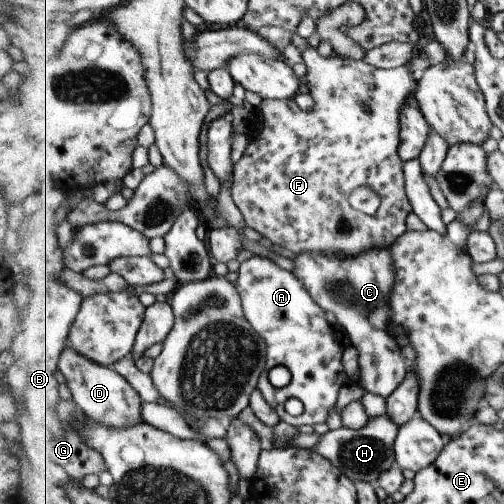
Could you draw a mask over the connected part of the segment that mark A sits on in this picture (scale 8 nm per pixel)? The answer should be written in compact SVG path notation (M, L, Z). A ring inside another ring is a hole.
M253 256L233 268L238 272L235 286L242 293L247 320L267 342L267 366L259 380L258 390L283 421L296 427L325 424L329 412L337 406L342 388L350 379L343 366L344 343L335 336L335 330L325 318L325 310L294 272L284 270L269 258ZM276 366L284 366L291 374L286 387L276 388L267 378L269 370ZM289 398L298 398L302 402L303 412L300 415L291 416L285 410L285 402Z

